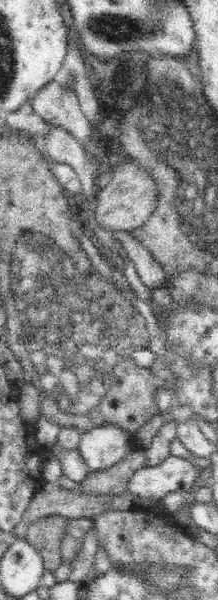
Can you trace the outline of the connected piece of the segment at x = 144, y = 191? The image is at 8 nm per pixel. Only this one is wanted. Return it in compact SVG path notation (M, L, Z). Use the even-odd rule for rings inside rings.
M130 160L111 168L110 173L109 178L99 182L94 190L95 200L91 206L93 222L108 232L130 232L151 217L156 200L154 182L142 168Z

